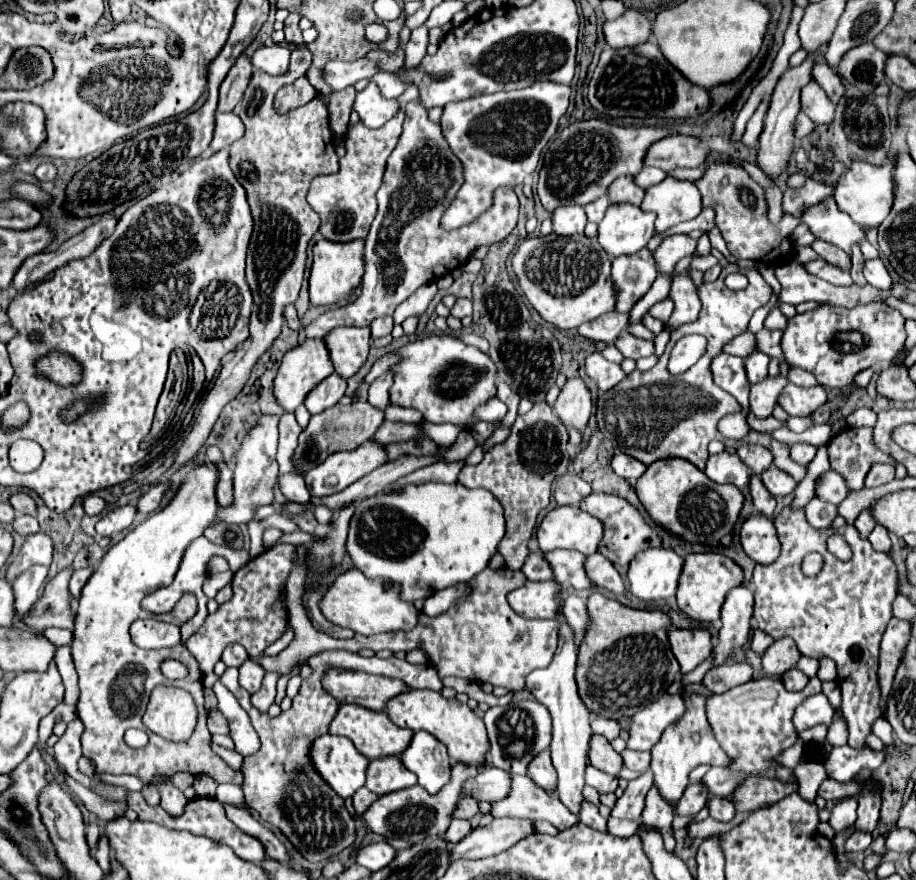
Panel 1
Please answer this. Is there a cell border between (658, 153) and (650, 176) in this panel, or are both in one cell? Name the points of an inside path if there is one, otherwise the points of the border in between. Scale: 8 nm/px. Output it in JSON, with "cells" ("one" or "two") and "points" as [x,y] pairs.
{"cells":"two","points":[[644,167],[660,168],[662,171],[665,171],[667,173]]}

